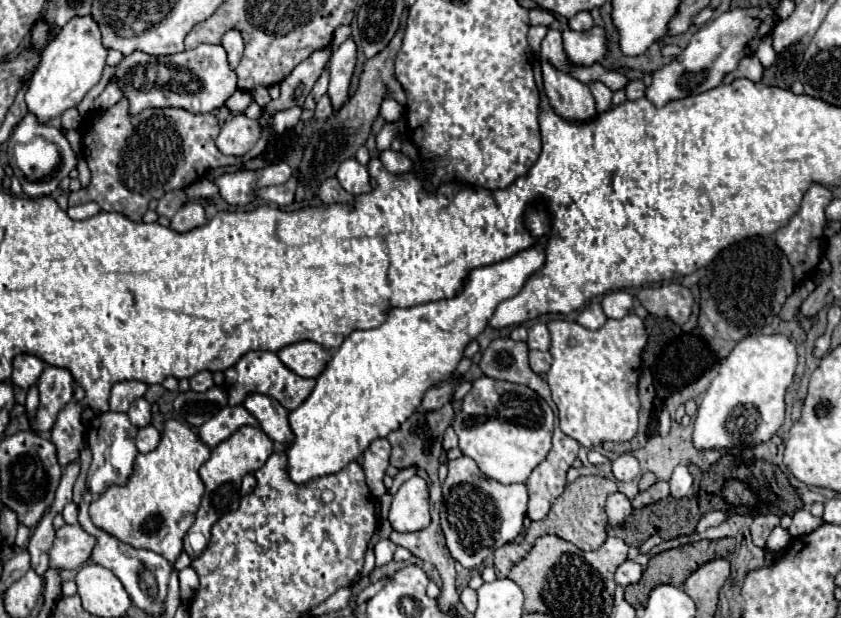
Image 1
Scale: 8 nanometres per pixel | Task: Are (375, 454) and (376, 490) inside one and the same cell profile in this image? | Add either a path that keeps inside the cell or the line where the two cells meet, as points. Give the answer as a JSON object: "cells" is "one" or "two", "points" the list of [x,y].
{"cells":"one","points":[[376,472]]}

